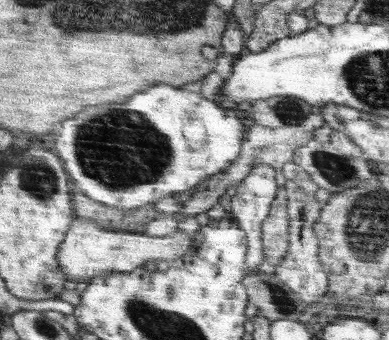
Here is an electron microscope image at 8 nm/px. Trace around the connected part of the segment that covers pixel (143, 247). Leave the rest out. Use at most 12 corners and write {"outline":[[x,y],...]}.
{"outline":[[77,220],[57,261],[68,280],[175,262],[194,238]]}

